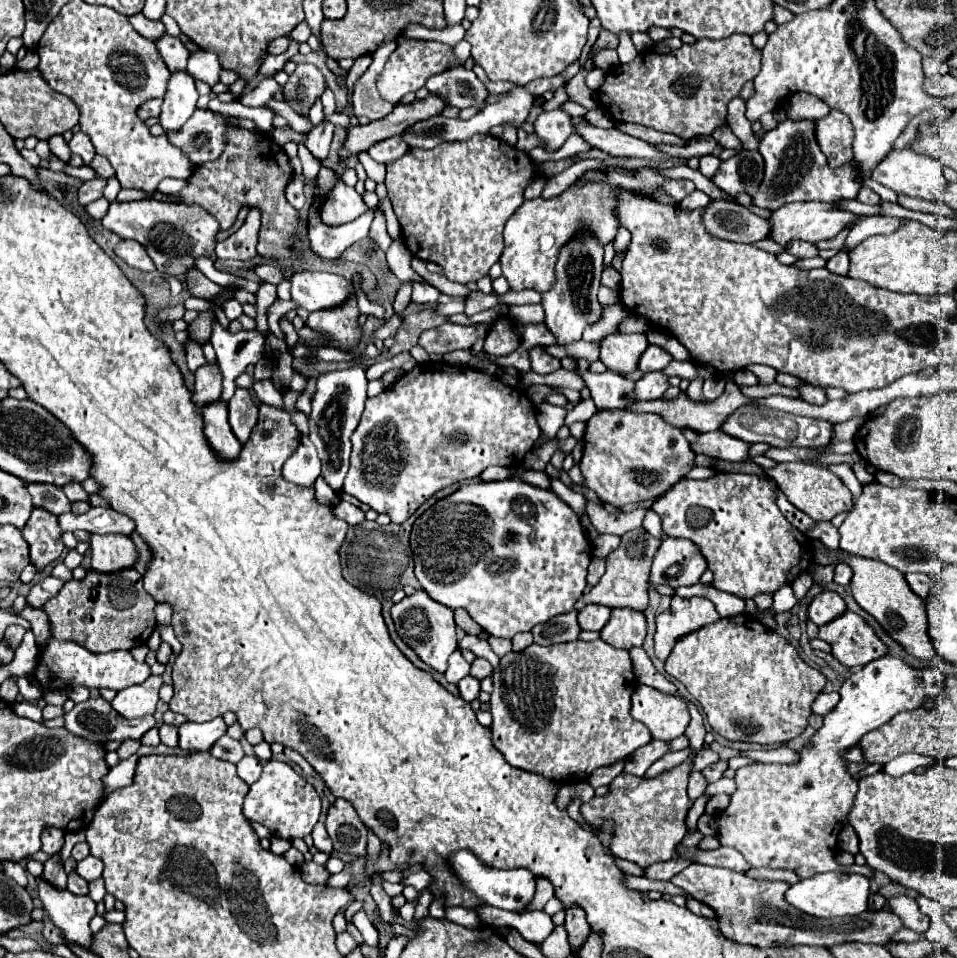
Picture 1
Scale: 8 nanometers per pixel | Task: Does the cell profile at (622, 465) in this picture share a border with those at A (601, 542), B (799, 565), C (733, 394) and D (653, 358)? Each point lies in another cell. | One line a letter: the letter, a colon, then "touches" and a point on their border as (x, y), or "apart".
A: apart
B: touches (674, 483)
C: touches (657, 415)
D: apart

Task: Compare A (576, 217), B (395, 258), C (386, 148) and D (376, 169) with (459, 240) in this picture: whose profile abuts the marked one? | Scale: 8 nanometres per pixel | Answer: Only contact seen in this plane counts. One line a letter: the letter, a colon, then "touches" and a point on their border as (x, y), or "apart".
A: touches (504, 227)
B: touches (407, 248)
C: touches (397, 158)
D: touches (385, 173)

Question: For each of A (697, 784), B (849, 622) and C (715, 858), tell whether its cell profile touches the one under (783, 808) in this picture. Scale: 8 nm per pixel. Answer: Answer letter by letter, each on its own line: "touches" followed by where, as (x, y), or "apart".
A: apart
B: touches (874, 659)
C: touches (739, 853)

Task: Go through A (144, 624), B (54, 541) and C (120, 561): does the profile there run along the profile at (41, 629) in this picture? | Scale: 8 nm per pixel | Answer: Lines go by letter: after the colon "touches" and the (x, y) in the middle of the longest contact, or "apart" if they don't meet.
A: touches (47, 621)
B: apart
C: apart

